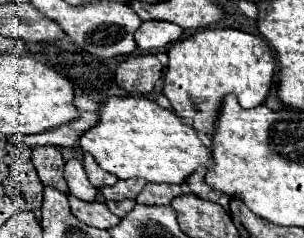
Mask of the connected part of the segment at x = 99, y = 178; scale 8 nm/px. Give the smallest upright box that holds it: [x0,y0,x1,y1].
[84,153,118,189]

